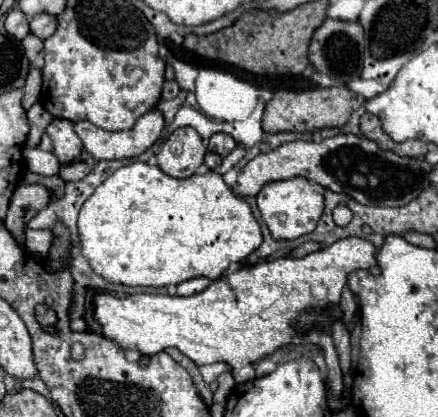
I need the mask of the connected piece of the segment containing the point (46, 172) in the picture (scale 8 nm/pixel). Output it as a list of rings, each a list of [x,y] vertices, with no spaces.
[[[24,148],[22,150],[26,162],[28,162],[28,170],[34,174],[42,174],[42,176],[56,176],[60,170],[60,162],[52,152],[44,152],[38,148]]]

